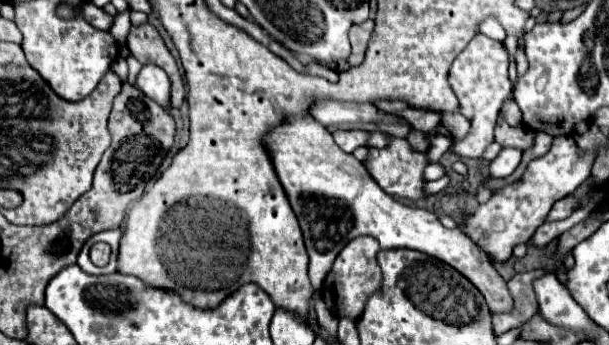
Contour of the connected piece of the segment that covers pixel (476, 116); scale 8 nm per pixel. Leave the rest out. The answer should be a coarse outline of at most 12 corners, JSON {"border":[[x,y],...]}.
{"border":[[475,35],[449,83],[471,121],[461,157],[495,141],[497,113],[511,93],[501,41]]}

